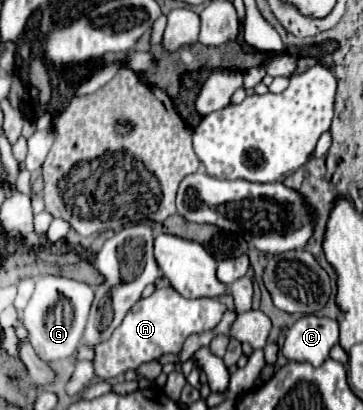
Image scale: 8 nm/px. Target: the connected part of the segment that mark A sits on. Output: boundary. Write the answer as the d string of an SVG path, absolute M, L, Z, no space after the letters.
M158 279L154 285L156 291L148 299L140 299L122 321L122 325L112 333L112 337L94 349L94 371L98 377L110 379L128 369L136 369L146 361L156 361L160 355L180 353L182 343L188 335L214 329L228 309L216 297L186 299L178 291L174 291L164 279Z

